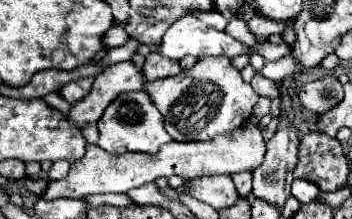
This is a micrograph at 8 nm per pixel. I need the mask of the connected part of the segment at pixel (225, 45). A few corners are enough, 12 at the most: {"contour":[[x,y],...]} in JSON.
{"contour":[[198,17],[170,25],[158,51],[186,55],[238,57],[248,49]]}

